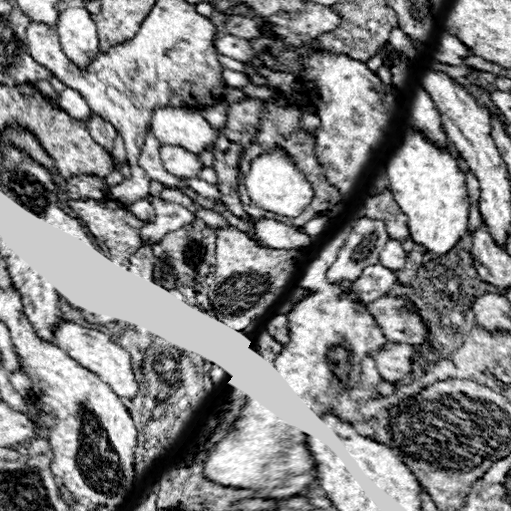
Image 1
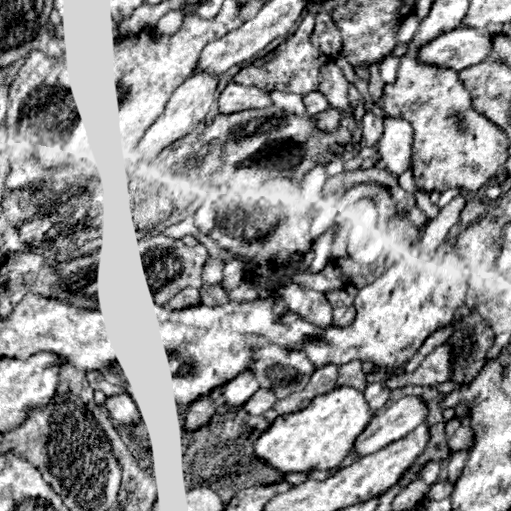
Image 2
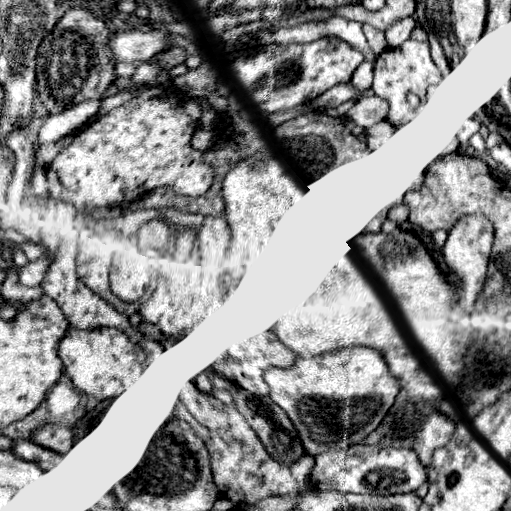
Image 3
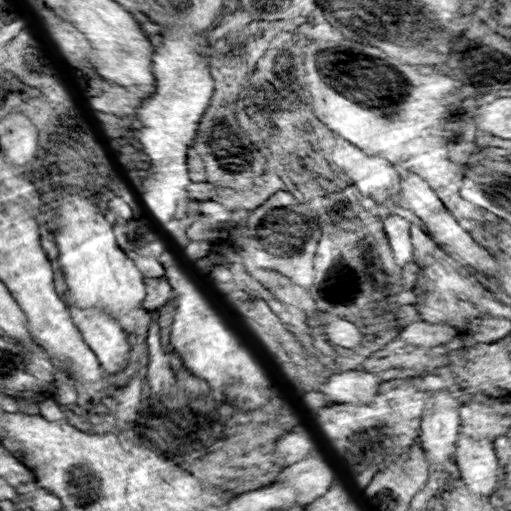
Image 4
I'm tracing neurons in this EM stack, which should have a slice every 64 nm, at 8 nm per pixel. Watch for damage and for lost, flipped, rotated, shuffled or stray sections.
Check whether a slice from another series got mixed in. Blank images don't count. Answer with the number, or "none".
3

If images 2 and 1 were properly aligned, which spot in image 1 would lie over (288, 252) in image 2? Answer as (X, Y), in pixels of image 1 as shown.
(281, 265)

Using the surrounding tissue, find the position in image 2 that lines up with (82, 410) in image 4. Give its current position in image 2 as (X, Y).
(447, 454)

